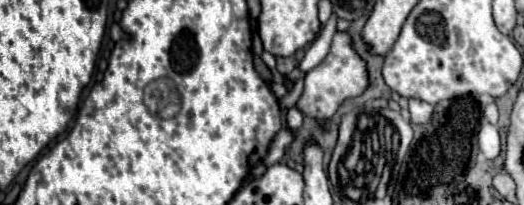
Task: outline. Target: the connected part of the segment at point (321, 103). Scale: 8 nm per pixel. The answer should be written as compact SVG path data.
M335 33L329 55L315 69L311 69L305 75L305 89L297 101L297 109L301 113L313 117L315 121L323 123L323 129L327 131L329 127L325 125L325 121L337 113L341 103L345 103L347 99L363 95L367 87L369 87L367 61L351 47L351 35L349 33Z

